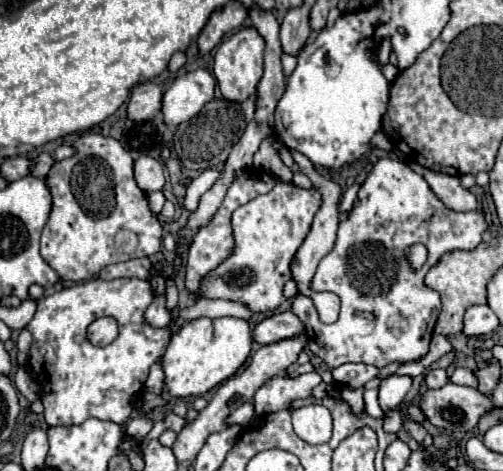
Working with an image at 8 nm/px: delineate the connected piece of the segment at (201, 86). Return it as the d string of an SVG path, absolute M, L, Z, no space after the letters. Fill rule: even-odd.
M197 68L171 82L163 92L161 114L165 124L177 126L199 114L199 110L215 96L215 78L205 70Z

